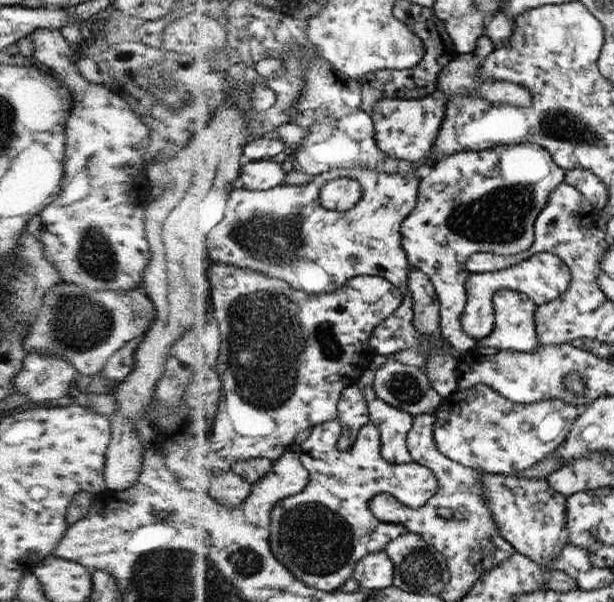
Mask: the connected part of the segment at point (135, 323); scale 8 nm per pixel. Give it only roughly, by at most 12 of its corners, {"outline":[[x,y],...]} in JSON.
{"outline":[[141,286],[43,298],[29,352],[101,374],[156,309]]}

